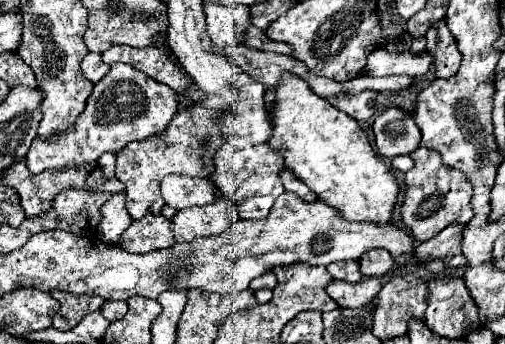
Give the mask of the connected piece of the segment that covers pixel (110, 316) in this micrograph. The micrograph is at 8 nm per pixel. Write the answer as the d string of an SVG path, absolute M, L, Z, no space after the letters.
M104 302L104 306L102 306L102 316L104 316L106 320L114 322L114 320L124 318L126 310L128 310L128 304L126 304L126 302Z

